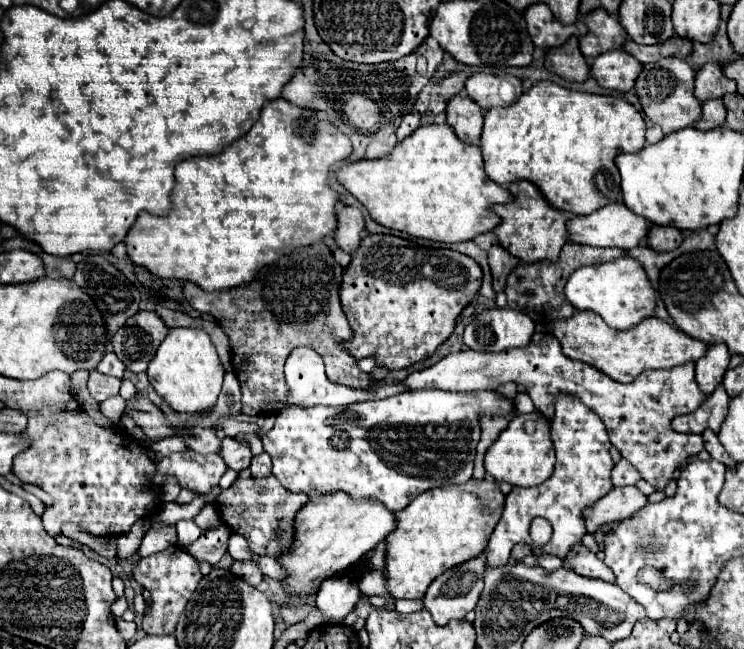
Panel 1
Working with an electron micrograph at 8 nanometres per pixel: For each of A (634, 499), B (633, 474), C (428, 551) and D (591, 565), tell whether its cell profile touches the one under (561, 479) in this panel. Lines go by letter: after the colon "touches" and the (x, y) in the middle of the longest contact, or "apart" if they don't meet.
A: touches (592, 505)
B: touches (610, 476)
C: touches (496, 525)
D: touches (572, 547)

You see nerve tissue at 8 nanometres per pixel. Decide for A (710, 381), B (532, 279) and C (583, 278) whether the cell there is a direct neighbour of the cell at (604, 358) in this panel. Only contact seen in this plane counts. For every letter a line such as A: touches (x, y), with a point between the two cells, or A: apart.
A: touches (703, 355)
B: touches (561, 319)
C: touches (608, 324)

